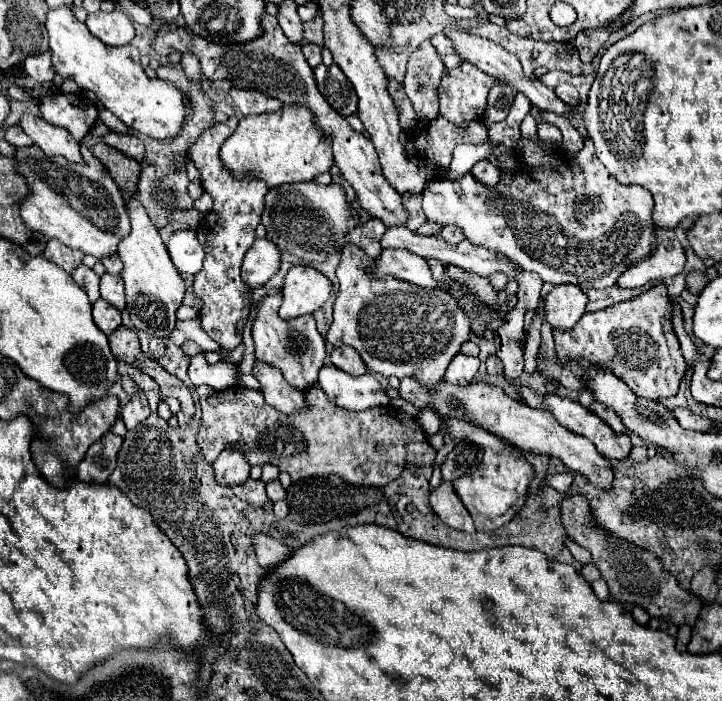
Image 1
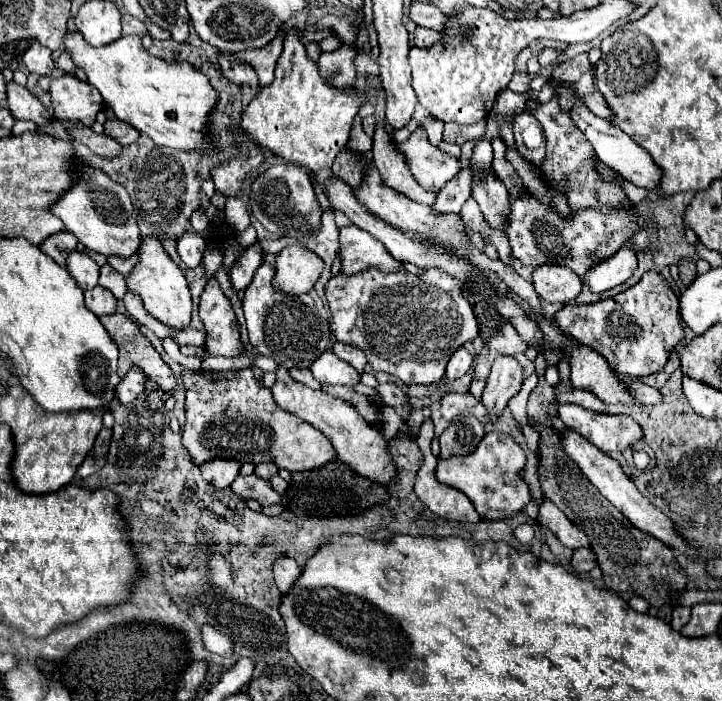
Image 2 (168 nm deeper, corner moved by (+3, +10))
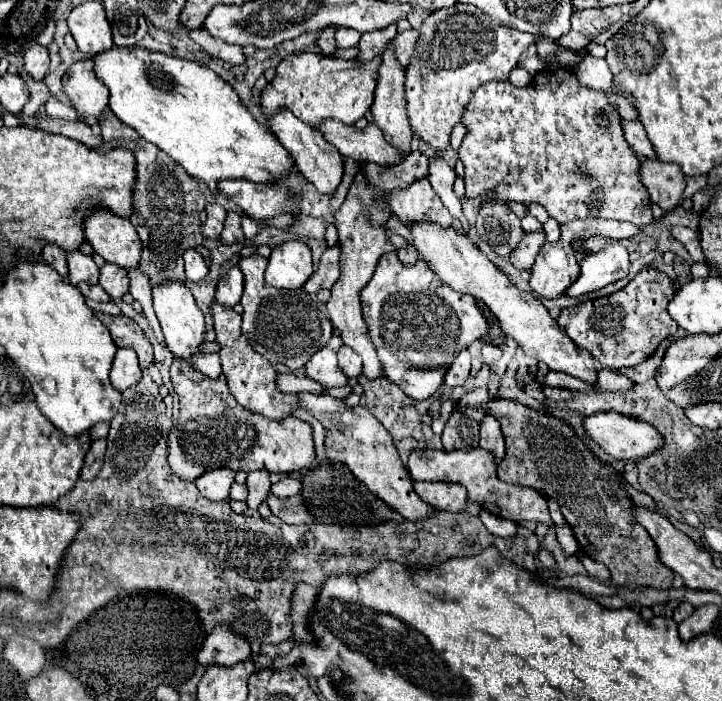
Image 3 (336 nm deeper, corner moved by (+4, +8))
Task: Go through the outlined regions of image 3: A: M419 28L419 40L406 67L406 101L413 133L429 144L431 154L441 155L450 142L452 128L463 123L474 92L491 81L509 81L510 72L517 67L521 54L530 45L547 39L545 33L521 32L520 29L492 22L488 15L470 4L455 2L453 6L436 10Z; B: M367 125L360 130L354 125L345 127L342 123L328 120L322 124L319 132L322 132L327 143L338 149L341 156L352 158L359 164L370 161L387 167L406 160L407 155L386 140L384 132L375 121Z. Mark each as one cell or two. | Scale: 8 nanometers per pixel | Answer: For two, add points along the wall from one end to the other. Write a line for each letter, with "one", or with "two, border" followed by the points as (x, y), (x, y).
A: one
B: one

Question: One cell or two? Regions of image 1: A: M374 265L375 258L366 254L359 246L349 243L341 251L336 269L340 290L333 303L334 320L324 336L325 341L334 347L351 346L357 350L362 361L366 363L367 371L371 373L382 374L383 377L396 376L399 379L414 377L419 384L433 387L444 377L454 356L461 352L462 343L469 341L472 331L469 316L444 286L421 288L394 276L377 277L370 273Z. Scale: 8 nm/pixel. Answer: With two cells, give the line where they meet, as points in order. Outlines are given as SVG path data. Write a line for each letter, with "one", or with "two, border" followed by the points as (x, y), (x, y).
A: one

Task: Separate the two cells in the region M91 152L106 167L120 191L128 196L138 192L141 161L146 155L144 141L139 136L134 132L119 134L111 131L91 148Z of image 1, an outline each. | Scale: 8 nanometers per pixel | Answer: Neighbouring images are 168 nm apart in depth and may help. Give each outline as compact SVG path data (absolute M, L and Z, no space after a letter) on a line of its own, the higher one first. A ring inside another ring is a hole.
M111 131L104 136L103 142L123 154L126 154L129 158L134 158L134 160L138 162L141 162L144 155L146 155L144 141L142 141L139 136L135 135L134 132L119 134L119 132Z
M103 140L91 148L92 154L106 167L108 175L112 177L120 191L131 196L138 192L141 162L129 158L119 150L106 145Z

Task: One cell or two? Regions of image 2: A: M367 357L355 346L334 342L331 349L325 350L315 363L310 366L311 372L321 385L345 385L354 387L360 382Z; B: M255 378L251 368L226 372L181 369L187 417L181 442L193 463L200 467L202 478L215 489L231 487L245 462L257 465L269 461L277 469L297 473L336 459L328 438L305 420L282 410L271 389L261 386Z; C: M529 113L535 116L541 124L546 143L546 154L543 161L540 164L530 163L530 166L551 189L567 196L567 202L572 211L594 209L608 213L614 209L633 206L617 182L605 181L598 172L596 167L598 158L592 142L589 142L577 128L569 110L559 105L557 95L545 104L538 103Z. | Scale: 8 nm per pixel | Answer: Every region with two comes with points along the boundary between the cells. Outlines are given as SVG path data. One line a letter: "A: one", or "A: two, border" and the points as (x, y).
A: two, border (331, 348), (340, 359), (346, 361), (359, 375)
B: two, border (240, 463), (233, 459), (215, 458), (205, 461), (199, 466)
C: one

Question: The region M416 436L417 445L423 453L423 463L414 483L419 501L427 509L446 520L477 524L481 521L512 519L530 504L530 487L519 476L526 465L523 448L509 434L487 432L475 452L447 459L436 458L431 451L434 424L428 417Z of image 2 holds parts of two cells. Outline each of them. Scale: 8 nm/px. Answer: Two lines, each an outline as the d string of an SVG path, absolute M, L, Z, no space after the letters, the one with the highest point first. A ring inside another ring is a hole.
M429 417L424 420L424 424L420 429L421 431L416 436L416 441L423 453L423 463L417 472L414 483L415 495L417 495L419 501L423 502L423 505L427 506L427 509L446 520L466 524L477 524L481 522L482 517L479 512L477 512L471 499L464 492L460 492L460 490L456 490L456 488L442 484L439 482L439 479L435 478L435 467L437 466L438 458L433 456L434 454L431 451L431 440L434 439L434 424Z
M487 432L475 452L447 459L438 458L435 478L447 486L464 492L475 505L482 521L512 519L530 504L530 487L519 476L526 465L523 448L509 434Z

